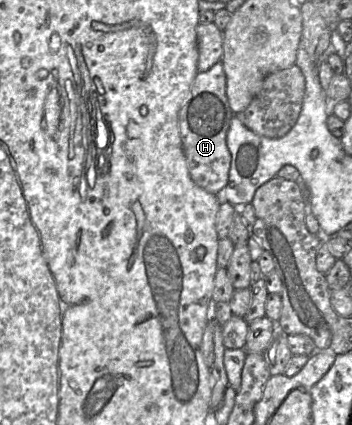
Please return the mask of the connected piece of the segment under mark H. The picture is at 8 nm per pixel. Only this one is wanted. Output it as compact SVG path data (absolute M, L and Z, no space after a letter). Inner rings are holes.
M222 61L195 76L188 98L179 111L179 131L187 168L193 182L217 195L227 184L231 155L226 136L234 112L226 95L226 76Z

